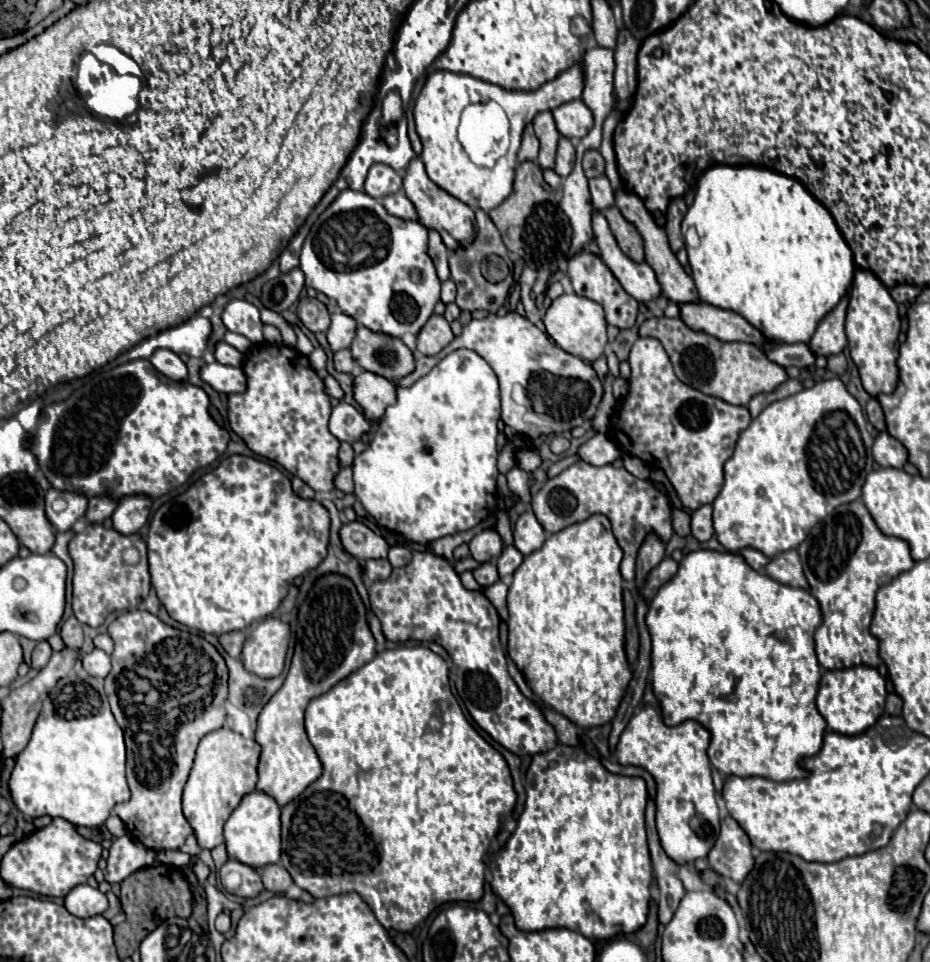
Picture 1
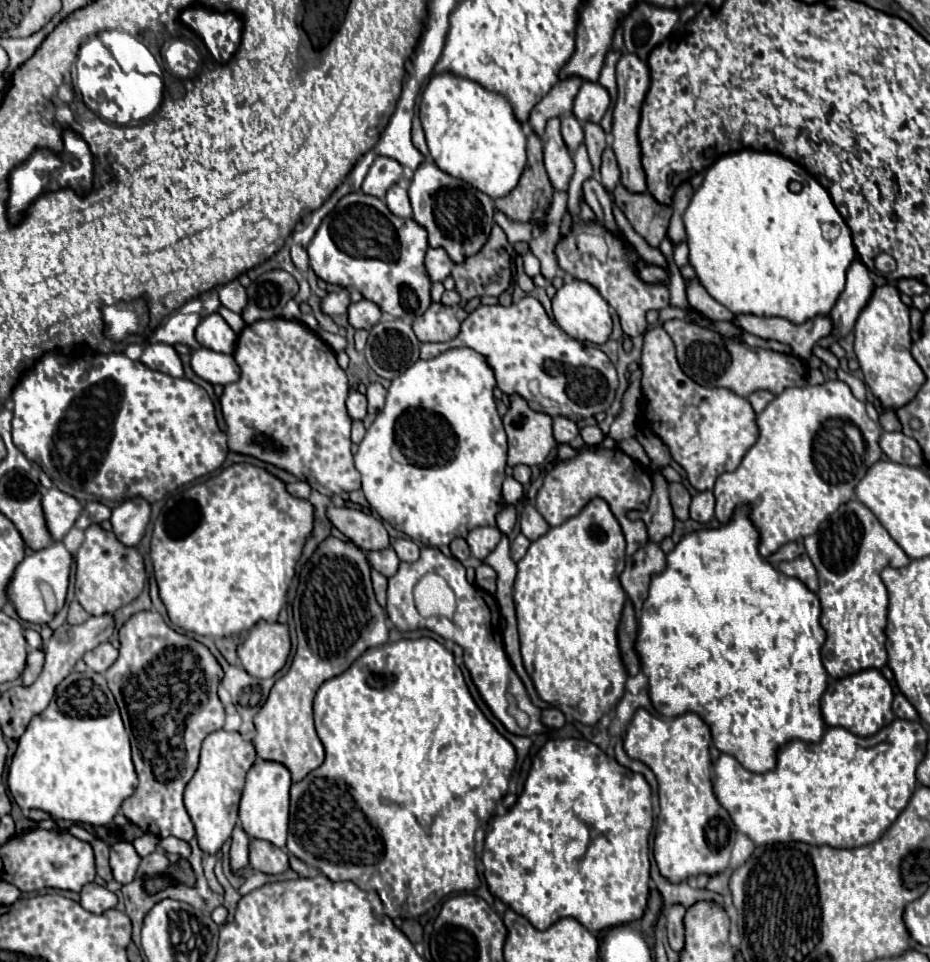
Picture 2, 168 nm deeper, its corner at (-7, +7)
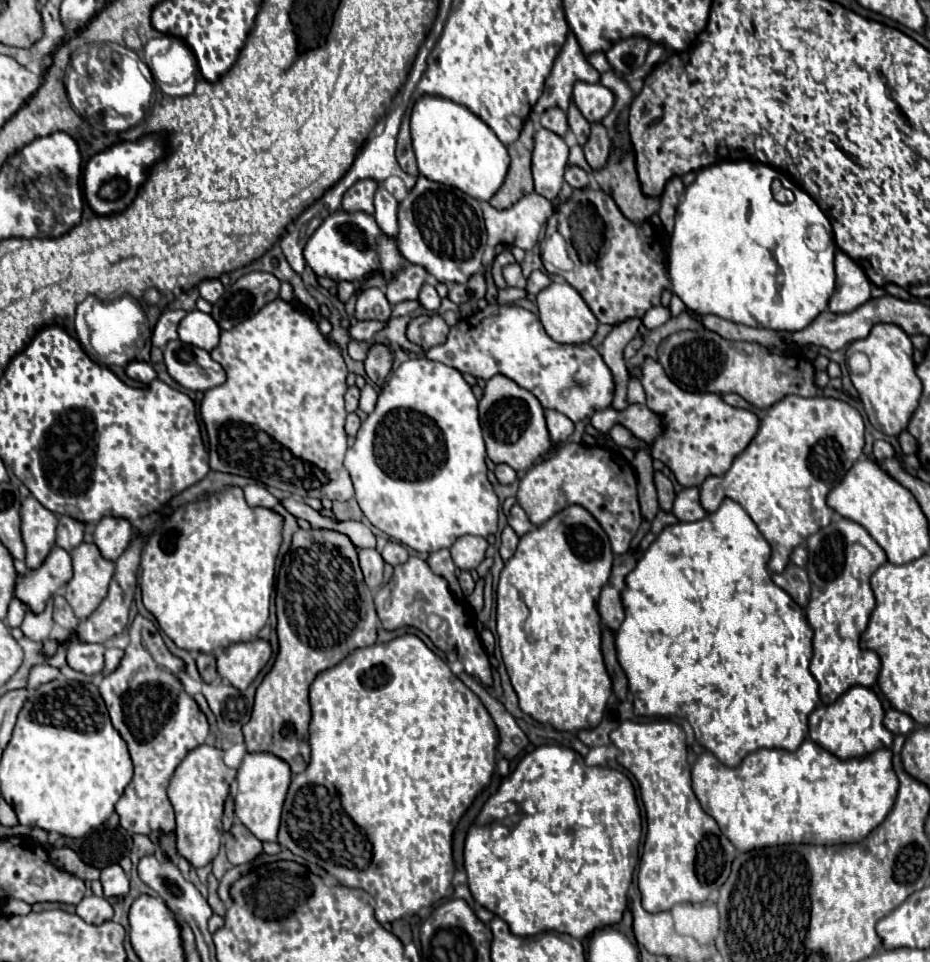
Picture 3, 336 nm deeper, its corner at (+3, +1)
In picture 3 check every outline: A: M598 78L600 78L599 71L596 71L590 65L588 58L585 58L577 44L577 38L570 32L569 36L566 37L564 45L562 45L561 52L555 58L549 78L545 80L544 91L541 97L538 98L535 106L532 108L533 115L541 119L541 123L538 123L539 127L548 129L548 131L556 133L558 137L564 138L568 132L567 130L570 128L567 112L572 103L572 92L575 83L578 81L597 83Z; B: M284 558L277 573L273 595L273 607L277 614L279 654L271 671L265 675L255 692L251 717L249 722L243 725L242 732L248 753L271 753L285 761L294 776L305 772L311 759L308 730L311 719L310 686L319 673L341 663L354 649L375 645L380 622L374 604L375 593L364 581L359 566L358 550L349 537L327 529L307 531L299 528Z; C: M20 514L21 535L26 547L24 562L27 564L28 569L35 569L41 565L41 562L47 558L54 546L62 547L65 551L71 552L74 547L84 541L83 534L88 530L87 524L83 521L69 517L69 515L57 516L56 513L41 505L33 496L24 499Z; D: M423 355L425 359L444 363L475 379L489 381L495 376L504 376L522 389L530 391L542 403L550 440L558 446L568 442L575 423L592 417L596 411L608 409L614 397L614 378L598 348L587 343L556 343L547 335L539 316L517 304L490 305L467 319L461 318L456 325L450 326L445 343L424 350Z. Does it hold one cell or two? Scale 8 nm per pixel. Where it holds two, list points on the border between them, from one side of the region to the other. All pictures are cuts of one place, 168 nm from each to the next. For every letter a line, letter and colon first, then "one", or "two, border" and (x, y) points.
A: two, border (566, 113), (561, 108), (552, 107), (537, 115)
B: one
C: two, border (58, 516), (56, 531), (56, 545)
D: two, border (544, 410), (546, 408), (555, 409), (564, 414), (573, 424)

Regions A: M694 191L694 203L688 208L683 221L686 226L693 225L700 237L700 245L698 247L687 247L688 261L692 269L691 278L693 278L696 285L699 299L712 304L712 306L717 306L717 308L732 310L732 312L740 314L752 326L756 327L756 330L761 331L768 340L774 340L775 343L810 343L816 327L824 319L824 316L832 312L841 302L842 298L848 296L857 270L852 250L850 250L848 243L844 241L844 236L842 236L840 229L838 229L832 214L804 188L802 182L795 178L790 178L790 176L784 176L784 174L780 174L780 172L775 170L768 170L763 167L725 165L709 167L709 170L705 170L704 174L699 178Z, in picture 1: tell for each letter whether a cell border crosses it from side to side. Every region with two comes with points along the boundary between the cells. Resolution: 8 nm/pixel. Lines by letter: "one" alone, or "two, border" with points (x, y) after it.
A: one

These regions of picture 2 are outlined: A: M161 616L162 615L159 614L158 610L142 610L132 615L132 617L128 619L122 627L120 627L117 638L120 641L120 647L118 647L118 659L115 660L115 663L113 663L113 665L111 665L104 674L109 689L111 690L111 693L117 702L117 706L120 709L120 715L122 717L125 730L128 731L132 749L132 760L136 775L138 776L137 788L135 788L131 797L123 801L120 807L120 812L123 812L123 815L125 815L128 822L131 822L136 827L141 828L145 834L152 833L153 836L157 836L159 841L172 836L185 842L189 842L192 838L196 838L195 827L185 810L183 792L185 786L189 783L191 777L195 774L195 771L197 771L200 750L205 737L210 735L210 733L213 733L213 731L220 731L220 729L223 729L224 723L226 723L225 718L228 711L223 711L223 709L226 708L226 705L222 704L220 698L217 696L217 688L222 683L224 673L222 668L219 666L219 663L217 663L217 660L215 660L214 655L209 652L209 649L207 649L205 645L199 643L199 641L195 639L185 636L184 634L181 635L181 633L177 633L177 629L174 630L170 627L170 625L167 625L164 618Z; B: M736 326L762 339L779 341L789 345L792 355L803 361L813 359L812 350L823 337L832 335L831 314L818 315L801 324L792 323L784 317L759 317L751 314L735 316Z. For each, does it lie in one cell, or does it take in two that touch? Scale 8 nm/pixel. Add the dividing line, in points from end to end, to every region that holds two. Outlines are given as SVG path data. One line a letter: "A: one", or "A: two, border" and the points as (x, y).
A: one
B: one

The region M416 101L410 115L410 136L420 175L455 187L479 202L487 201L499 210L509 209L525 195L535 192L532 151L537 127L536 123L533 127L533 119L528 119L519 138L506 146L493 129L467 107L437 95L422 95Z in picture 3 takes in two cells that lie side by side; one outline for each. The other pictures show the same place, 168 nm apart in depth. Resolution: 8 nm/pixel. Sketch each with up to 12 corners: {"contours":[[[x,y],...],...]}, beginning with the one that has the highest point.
{"contours":[[[451,99],[410,115],[419,174],[479,202],[509,170],[507,146]],[[528,119],[507,146],[511,159],[501,188],[488,201],[509,209],[535,192],[532,151],[537,127]]]}

